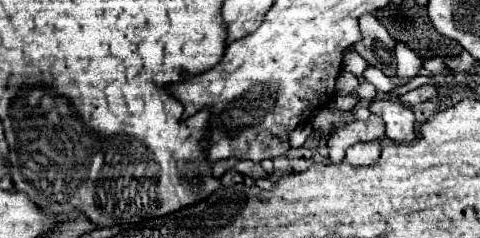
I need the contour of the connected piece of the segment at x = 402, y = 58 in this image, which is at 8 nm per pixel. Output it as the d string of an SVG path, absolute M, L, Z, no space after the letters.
M399 44L395 48L395 54L397 54L397 76L391 78L393 82L399 82L399 80L407 82L407 80L415 78L419 74L419 70L423 68L423 60L405 44Z

